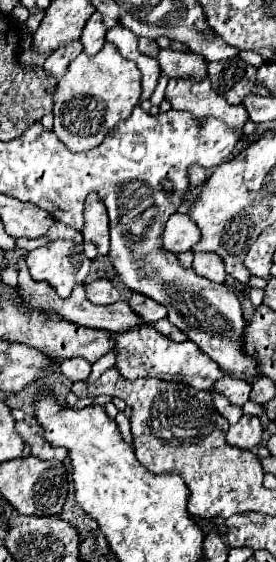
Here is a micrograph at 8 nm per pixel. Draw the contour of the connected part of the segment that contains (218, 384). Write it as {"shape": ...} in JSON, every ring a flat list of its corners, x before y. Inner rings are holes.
{"shape":[[221,377,219,381,215,381,213,393,219,393,223,397,227,397,233,405,245,405,249,401,249,391,251,385,243,379,235,379,235,377]]}

